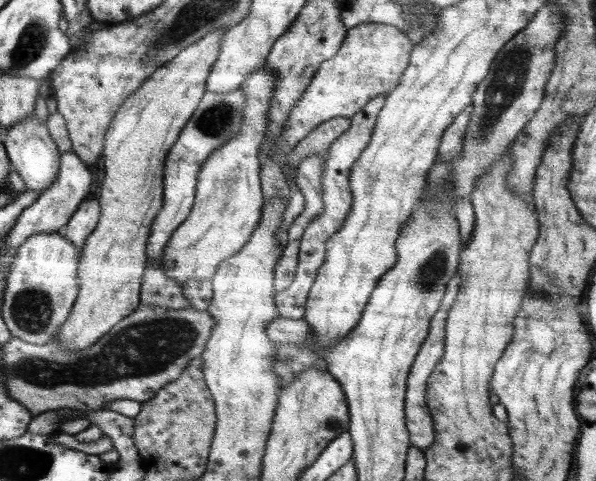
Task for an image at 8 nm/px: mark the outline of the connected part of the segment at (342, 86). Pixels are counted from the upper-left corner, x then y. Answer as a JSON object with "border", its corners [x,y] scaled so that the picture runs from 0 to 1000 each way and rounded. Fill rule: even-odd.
{"border":[[[609,48],[581,60],[565,112],[539,131],[515,187],[493,216],[475,277],[465,291],[461,318],[455,331],[440,337],[436,370],[443,422],[451,422],[458,410],[485,418],[487,391],[475,345],[483,341],[487,314],[540,254],[562,243],[587,247],[624,204],[653,195],[668,177],[676,148],[688,131],[693,98],[678,64],[649,48]]]}

